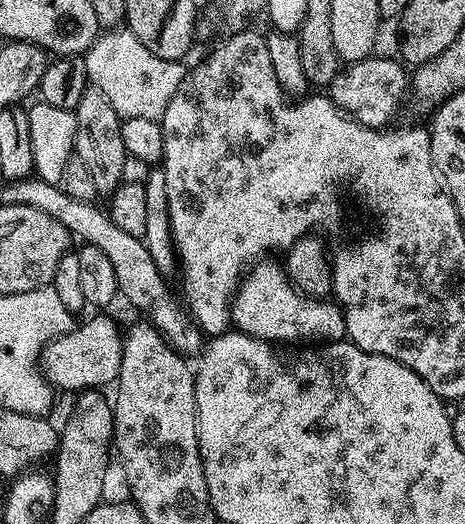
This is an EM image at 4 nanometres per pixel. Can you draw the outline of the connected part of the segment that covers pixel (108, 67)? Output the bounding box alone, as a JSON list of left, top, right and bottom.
[83,26,188,121]

